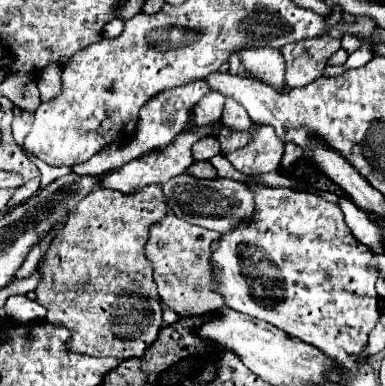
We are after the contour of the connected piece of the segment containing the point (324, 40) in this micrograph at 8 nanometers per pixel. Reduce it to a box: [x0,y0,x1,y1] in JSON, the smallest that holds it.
[280,36,340,88]

